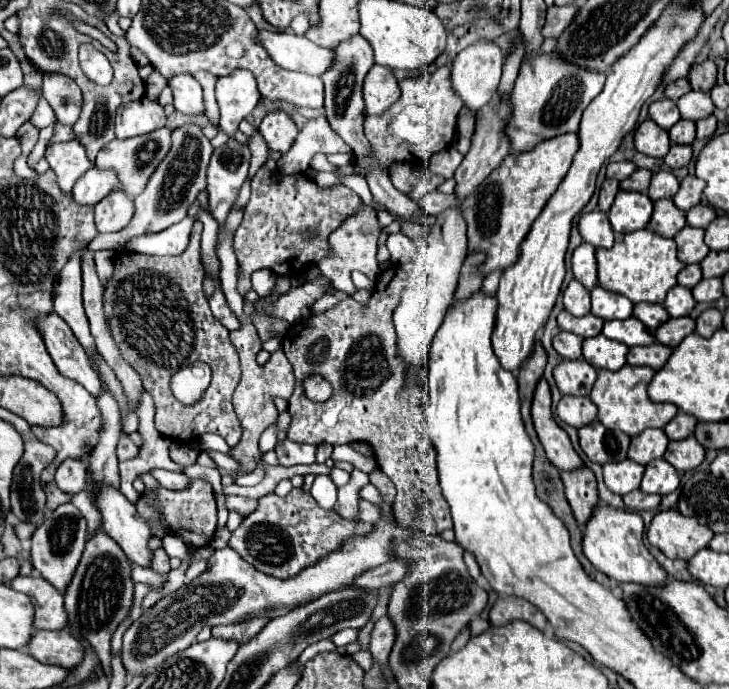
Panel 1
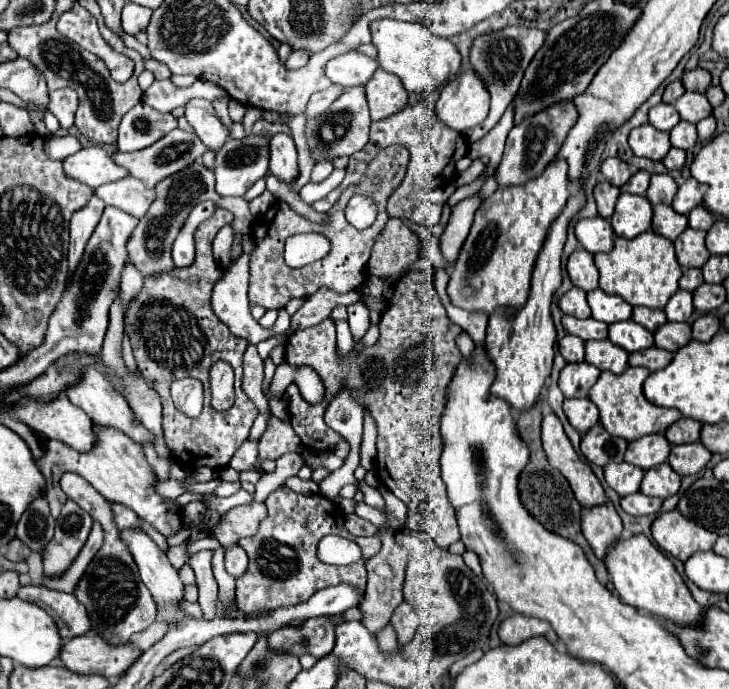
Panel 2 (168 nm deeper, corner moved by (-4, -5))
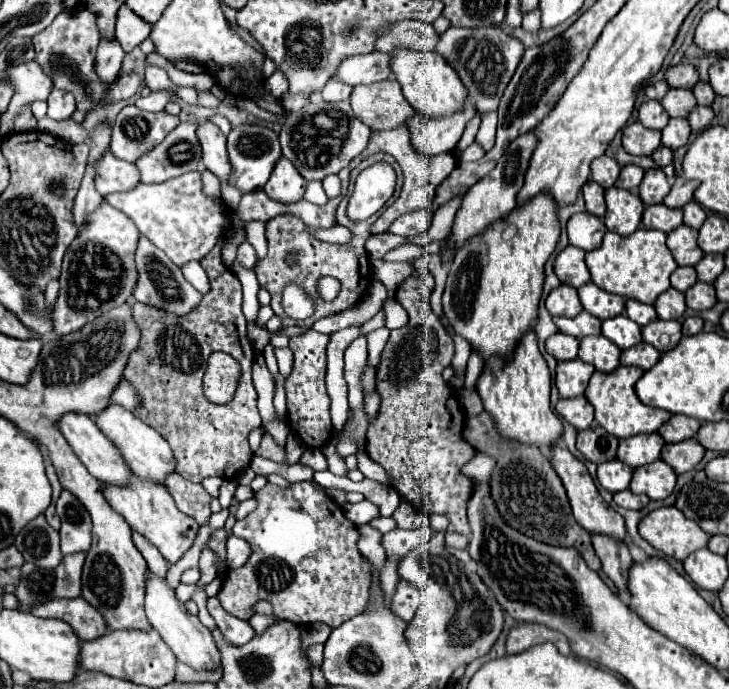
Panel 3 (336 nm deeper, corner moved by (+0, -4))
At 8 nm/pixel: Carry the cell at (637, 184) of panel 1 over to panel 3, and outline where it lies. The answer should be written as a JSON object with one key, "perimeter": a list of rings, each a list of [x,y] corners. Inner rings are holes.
{"perimeter":[[[626,165],[616,181],[616,187],[620,189],[628,189],[628,191],[636,191],[640,181],[644,177],[644,169],[638,167],[638,165]]]}

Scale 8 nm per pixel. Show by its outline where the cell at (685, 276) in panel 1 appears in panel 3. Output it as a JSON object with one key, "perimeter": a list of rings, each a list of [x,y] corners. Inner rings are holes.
{"perimeter":[[[678,267],[672,273],[672,287],[678,291],[686,291],[696,283],[696,269],[694,267]]]}

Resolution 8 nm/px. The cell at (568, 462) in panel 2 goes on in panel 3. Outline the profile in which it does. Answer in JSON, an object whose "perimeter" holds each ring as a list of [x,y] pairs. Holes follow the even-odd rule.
{"perimeter":[[[560,443],[554,445],[554,449],[550,451],[550,463],[552,467],[556,469],[558,477],[562,479],[564,487],[566,487],[566,493],[568,493],[568,499],[570,499],[570,505],[572,505],[572,513],[576,517],[576,521],[588,531],[588,533],[606,533],[606,535],[612,535],[612,537],[618,537],[618,539],[624,539],[626,537],[626,527],[624,527],[624,519],[620,513],[616,513],[598,493],[586,465],[582,461],[578,461],[566,447],[562,447]]]}

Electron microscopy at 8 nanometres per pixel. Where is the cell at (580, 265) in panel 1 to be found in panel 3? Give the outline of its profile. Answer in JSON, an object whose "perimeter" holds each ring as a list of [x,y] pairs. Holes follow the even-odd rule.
{"perimeter":[[[568,245],[558,257],[556,257],[556,263],[554,263],[554,271],[558,275],[558,279],[570,287],[582,287],[584,283],[590,281],[590,273],[588,273],[588,267],[584,263],[584,251],[574,247],[574,245]]]}

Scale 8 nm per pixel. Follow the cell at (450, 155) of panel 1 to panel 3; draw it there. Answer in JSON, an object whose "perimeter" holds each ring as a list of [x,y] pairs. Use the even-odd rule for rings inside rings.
{"perimeter":[[[472,143],[472,145],[470,145],[466,151],[462,151],[460,159],[462,159],[462,161],[477,161],[483,156],[484,151],[482,151],[482,147],[480,147],[478,143]]]}

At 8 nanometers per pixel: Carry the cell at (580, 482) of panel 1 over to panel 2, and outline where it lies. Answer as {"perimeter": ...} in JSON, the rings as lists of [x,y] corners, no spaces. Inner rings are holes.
{"perimeter":[[[612,502],[598,506],[598,510],[582,510],[582,532],[598,560],[604,560],[610,546],[620,540],[622,532],[622,520]]]}

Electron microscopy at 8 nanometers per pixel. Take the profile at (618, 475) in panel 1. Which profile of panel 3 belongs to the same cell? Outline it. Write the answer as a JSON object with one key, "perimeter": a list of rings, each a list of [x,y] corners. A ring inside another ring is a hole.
{"perimeter":[[[614,459],[614,461],[600,463],[596,477],[604,489],[608,489],[610,493],[618,493],[618,491],[624,491],[630,487],[632,469],[628,465],[624,465],[622,461]]]}

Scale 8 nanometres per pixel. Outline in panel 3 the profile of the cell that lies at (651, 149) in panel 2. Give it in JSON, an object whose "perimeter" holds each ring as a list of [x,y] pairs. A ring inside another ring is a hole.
{"perimeter":[[[636,121],[624,127],[622,145],[630,155],[652,155],[660,145],[660,131],[650,131]]]}

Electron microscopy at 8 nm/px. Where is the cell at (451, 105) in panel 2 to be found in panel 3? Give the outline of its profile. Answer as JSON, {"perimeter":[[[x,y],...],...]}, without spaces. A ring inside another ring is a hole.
{"perimeter":[[[466,99],[466,109],[462,109],[462,113],[454,113],[450,117],[426,119],[420,113],[416,113],[410,121],[406,121],[412,135],[412,145],[424,157],[434,157],[438,153],[452,151],[460,141],[466,123],[474,115],[476,115],[476,105],[470,99]]]}

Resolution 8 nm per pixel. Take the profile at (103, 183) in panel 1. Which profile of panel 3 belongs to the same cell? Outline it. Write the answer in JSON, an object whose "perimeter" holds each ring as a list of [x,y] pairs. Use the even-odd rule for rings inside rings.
{"perimeter":[[[198,171],[158,185],[138,183],[128,193],[110,193],[104,199],[112,207],[126,213],[136,223],[140,233],[158,245],[176,265],[184,265],[192,259],[200,261],[216,245],[218,235],[222,233],[222,225],[228,217],[222,199],[210,199],[202,193]]]}

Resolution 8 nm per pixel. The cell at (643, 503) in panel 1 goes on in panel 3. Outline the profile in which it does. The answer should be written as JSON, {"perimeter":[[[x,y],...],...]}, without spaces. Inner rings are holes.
{"perimeter":[[[626,489],[626,491],[618,491],[618,493],[614,493],[614,503],[618,505],[618,507],[624,507],[624,509],[642,509],[642,507],[646,507],[648,505],[648,497],[646,495],[636,495],[636,493],[632,493],[630,489]]]}

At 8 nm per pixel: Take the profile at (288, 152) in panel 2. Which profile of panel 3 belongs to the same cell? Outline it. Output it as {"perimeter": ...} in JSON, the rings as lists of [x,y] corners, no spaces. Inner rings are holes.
{"perimeter":[[[286,157],[278,159],[278,165],[274,167],[274,173],[270,175],[270,181],[264,185],[264,191],[274,199],[282,203],[294,203],[302,199],[306,189],[306,179],[286,161]]]}

